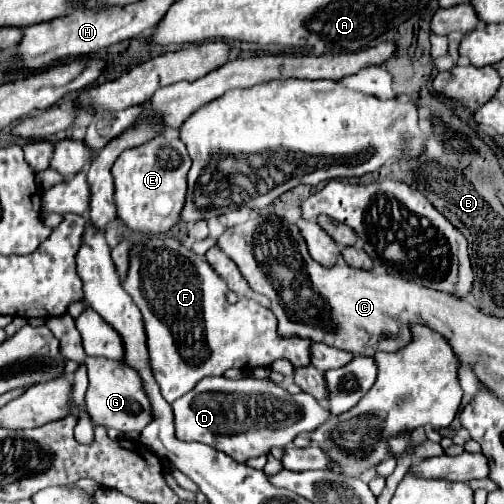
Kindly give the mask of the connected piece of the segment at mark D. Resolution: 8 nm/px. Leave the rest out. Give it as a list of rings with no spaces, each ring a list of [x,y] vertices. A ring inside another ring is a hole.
[[[205,377],[185,397],[173,403],[175,433],[181,441],[199,441],[227,453],[237,463],[267,455],[273,447],[289,445],[299,433],[311,433],[323,425],[331,413],[319,403],[277,403],[273,389],[257,385],[255,377],[237,381],[225,377]]]

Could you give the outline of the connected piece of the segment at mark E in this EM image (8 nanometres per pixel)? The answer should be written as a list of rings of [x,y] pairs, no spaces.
[[[177,133],[159,135],[145,145],[121,153],[121,157],[113,165],[117,217],[133,231],[171,231],[179,223],[185,205],[189,167],[191,157]]]

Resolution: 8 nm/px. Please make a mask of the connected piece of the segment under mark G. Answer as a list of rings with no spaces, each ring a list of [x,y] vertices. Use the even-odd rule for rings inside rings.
[[[85,357],[89,371],[89,389],[87,389],[87,411],[97,425],[113,427],[123,433],[141,433],[149,421],[153,421],[153,409],[149,409],[149,397],[145,397],[145,387],[137,377],[135,369],[129,365],[121,365],[117,361],[109,361],[103,357]]]

